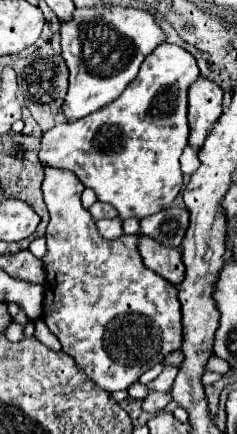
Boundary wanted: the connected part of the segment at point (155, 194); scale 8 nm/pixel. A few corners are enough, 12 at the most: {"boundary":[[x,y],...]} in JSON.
{"boundary":[[170,43],[114,103],[42,135],[120,219],[182,189],[188,85]]}

